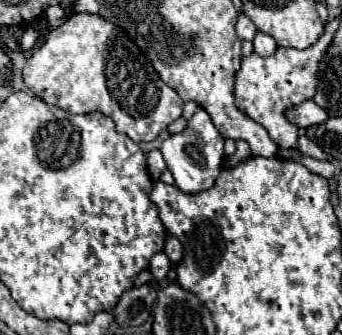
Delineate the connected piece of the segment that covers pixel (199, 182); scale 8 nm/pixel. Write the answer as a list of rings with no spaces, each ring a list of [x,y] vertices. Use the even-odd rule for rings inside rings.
[[[198,106],[196,114],[188,120],[188,126],[184,132],[168,136],[164,140],[160,152],[168,164],[168,170],[172,172],[172,176],[176,180],[176,186],[186,194],[198,194],[202,190],[210,190],[222,172],[224,140],[216,132],[208,112],[202,106]]]

